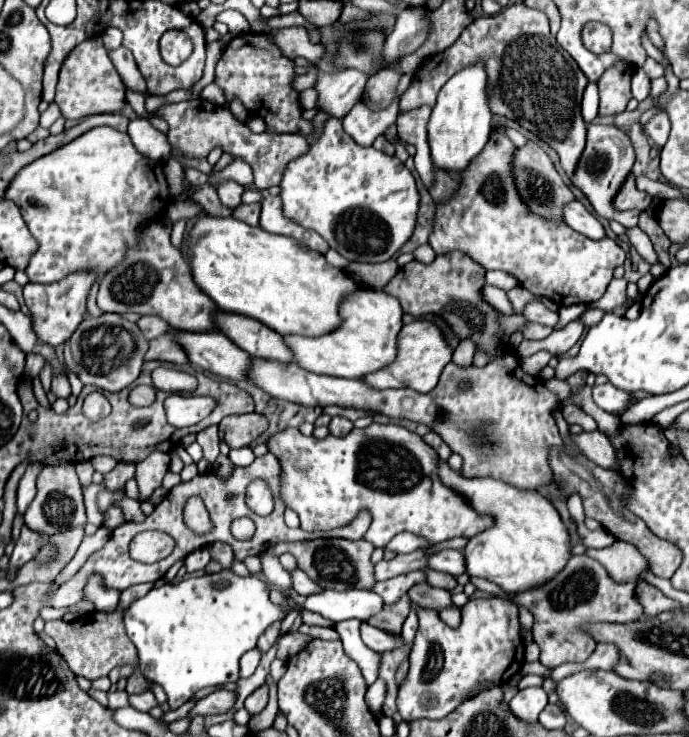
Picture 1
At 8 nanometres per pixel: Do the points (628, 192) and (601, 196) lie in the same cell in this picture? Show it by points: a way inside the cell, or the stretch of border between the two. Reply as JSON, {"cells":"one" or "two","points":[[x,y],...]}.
{"cells":"two","points":[[617,192],[615,194],[615,197],[612,199],[612,205],[615,210],[627,211],[632,209],[639,209],[642,211]]}

